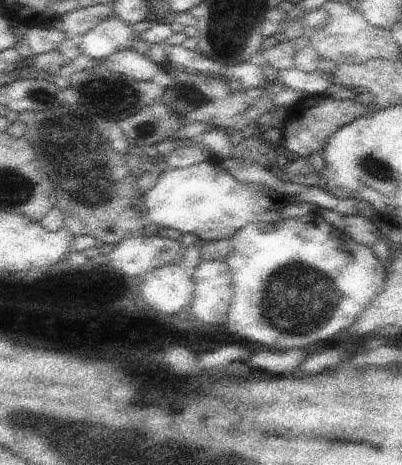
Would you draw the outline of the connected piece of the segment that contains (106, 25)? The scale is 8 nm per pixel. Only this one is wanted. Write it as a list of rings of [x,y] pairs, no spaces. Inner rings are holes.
[[[119,16],[105,18],[97,28],[89,30],[81,38],[81,54],[89,56],[93,60],[103,60],[119,50],[133,50],[133,44],[137,42],[139,32],[131,30]]]

